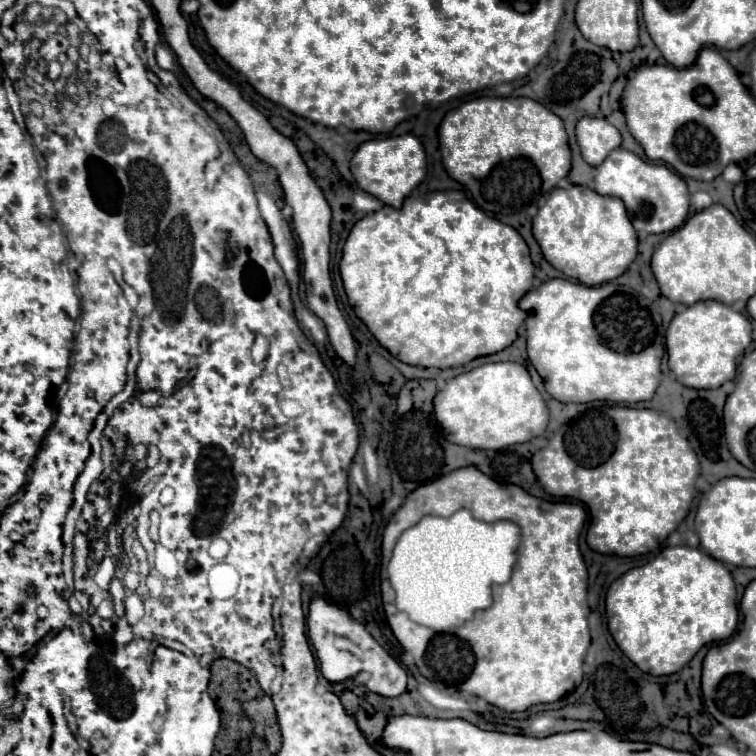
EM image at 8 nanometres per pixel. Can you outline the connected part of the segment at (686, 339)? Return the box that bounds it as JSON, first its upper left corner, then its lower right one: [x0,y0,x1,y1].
[666,301,752,389]

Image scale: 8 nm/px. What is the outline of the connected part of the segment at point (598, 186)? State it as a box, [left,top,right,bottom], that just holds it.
[594,147,690,233]

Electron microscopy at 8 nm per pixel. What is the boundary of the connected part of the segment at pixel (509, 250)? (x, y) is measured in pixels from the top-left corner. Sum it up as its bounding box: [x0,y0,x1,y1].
[340,191,534,369]

